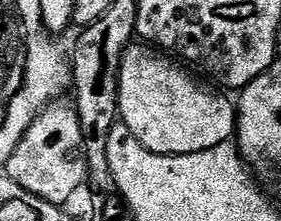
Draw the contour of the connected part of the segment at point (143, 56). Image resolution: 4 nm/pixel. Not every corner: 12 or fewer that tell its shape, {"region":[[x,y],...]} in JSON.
{"region":[[146,44],[119,70],[121,125],[157,154],[236,134],[235,103]]}

